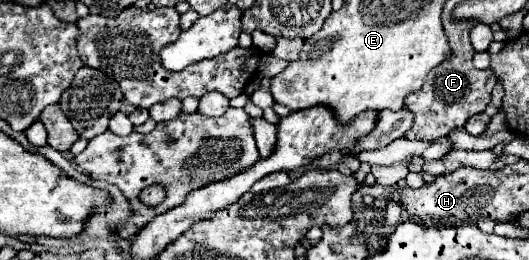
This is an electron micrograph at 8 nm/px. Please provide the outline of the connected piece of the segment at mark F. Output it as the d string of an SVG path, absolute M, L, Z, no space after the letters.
M442 20L442 24L450 44L450 56L440 66L432 68L432 72L428 72L420 90L404 98L404 108L414 114L414 124L404 134L404 138L408 140L432 142L440 136L448 136L454 128L462 128L470 116L484 112L484 108L490 104L492 88L498 82L492 70L476 70L472 64L474 56L474 48L470 44L472 26L462 22L452 24L452 20Z

